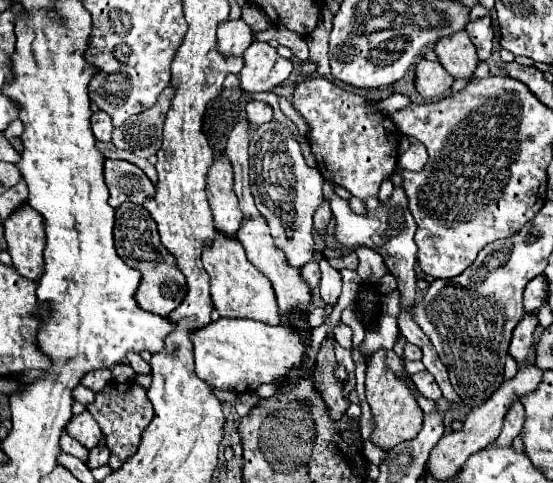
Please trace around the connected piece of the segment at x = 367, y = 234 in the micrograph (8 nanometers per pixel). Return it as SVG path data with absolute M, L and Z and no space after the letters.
M326 181L324 183L324 195L330 197L330 207L332 207L332 215L336 221L336 231L334 237L342 247L348 249L358 249L358 247L368 247L376 253L380 253L384 257L384 263L388 267L388 271L396 277L398 281L398 291L400 291L400 315L398 315L398 329L400 333L406 337L408 343L414 343L422 349L422 363L426 367L426 371L430 371L436 379L436 383L442 389L442 395L452 401L452 409L454 411L462 411L464 405L460 405L460 399L456 397L456 391L452 389L450 381L448 381L448 373L442 365L442 361L438 359L436 351L432 349L432 343L428 341L428 337L424 337L422 329L418 327L418 323L412 317L412 303L414 303L414 289L416 289L416 243L414 243L414 233L416 233L416 221L412 217L412 213L408 211L408 197L404 193L402 187L394 187L392 197L386 203L380 203L376 209L366 209L364 215L358 215L352 211L352 207L348 205L348 201L340 199L334 189L332 183Z

